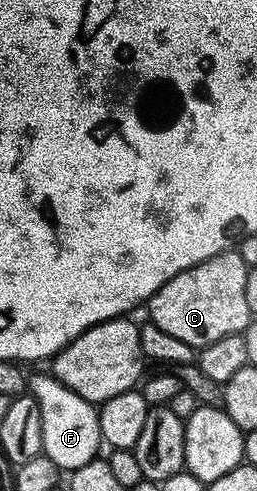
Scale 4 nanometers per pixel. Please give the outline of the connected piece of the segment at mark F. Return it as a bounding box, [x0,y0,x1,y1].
[29,373,100,473]

